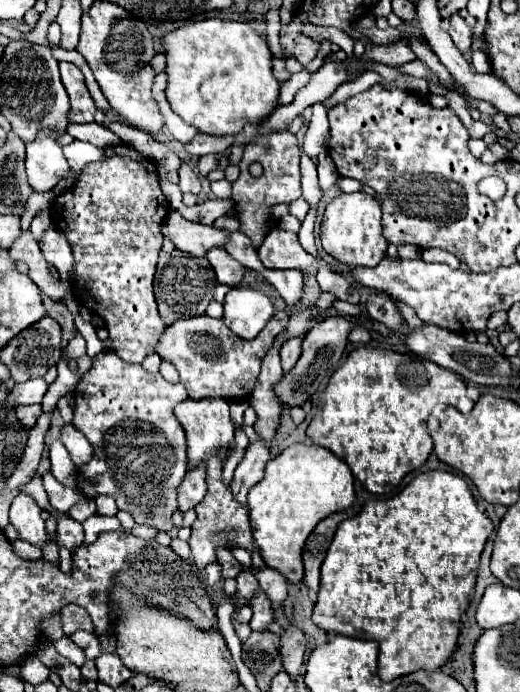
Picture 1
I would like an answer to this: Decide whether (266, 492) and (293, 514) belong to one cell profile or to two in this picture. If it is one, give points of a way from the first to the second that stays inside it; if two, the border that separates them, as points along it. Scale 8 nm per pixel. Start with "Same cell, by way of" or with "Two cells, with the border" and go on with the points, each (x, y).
Same cell, by way of (288, 494)

